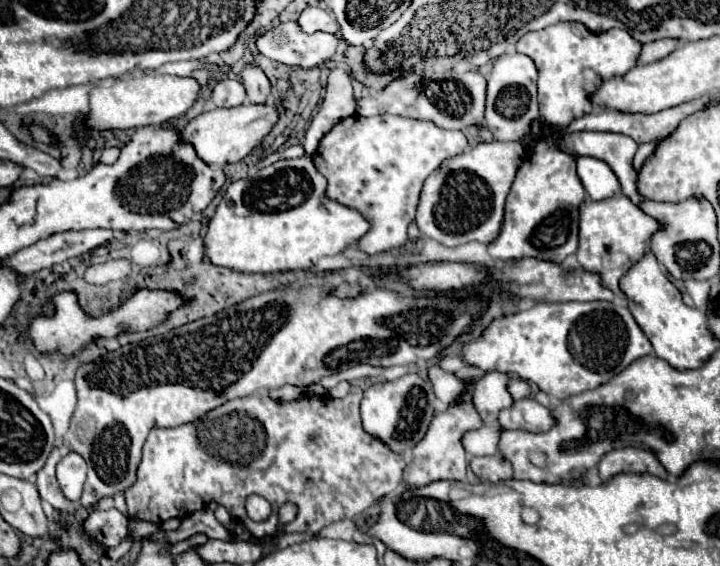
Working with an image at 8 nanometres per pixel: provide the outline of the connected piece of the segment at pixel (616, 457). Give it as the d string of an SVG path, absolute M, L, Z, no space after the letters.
M623 447L613 449L599 461L599 477L601 481L609 481L617 473L649 473L659 479L667 479L669 473L657 459L653 451L643 451L641 447Z

